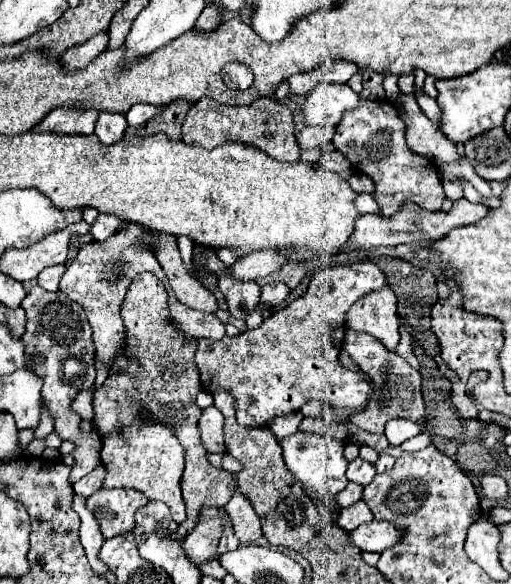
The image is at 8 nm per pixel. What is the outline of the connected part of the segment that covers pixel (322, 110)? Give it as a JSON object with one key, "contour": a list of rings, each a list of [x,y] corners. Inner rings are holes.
{"contour":[[[319,84],[305,100],[305,124],[337,126],[343,112],[355,110],[361,98],[347,84]]]}

